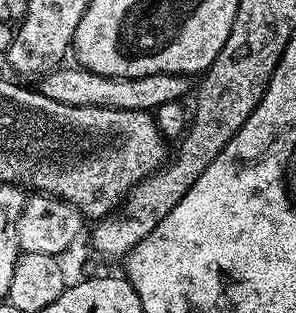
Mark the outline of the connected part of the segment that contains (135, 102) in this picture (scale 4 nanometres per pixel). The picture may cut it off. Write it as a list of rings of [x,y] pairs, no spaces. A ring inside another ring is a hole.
[[[59,68],[41,75],[40,92],[48,96],[48,100],[56,100],[60,104],[73,106],[107,106],[113,110],[144,110],[153,112],[160,104],[182,102],[185,94],[192,90],[192,82],[185,74],[153,74],[139,78],[109,78],[100,76],[91,70]]]

